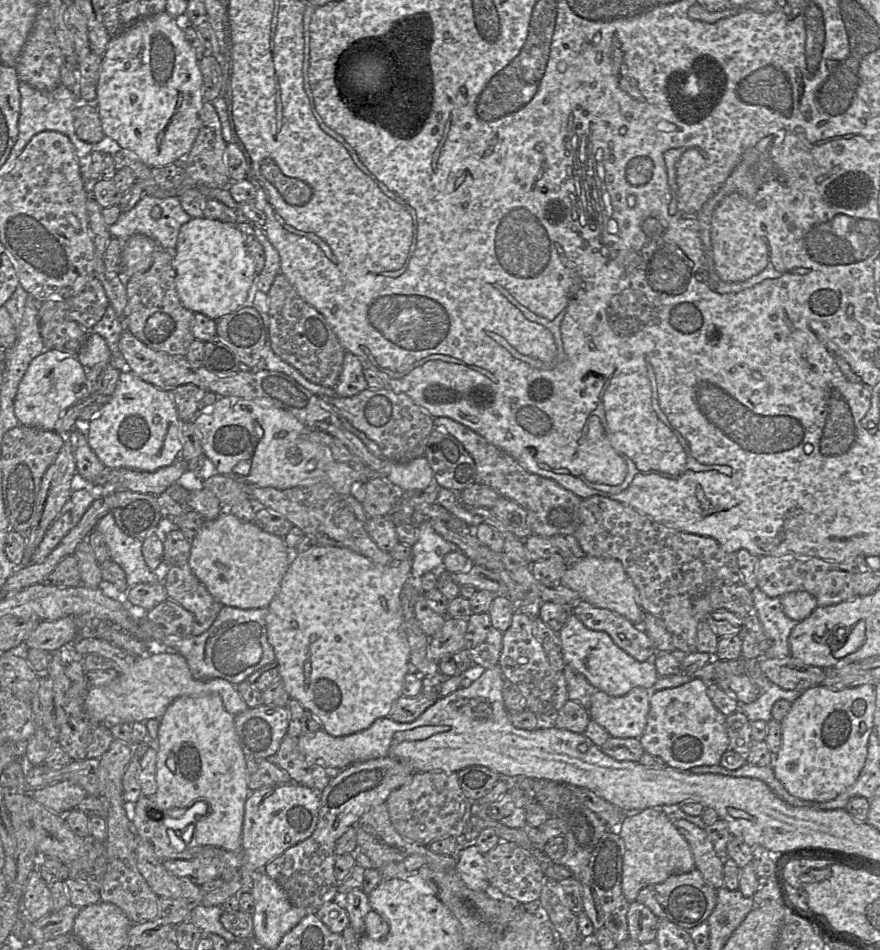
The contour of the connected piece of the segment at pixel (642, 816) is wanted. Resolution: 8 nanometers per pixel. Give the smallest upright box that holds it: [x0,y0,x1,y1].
[620,808,696,903]

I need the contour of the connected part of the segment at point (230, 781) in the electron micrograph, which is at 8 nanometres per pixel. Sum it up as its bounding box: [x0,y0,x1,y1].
[152,693,253,851]

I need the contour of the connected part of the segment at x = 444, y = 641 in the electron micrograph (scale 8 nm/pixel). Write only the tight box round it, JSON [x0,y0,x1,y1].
[427,617,468,662]

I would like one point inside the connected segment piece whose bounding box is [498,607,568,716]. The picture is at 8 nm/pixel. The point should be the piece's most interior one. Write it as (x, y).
(523, 660)

